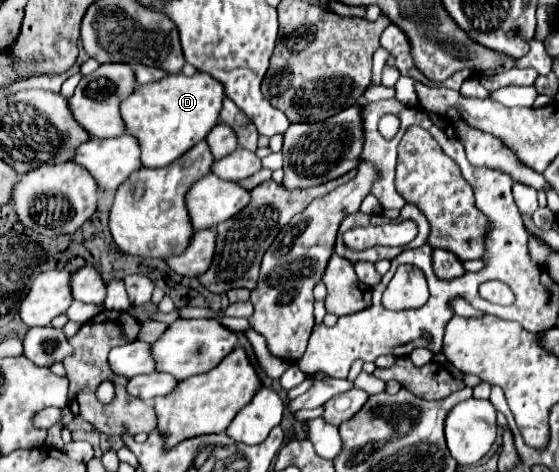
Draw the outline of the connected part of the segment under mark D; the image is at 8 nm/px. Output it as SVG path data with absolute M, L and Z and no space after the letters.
M197 72L195 76L169 74L159 82L139 86L127 100L121 102L121 116L127 124L127 132L139 138L143 166L167 166L205 140L219 124L223 98L225 86L205 72Z

